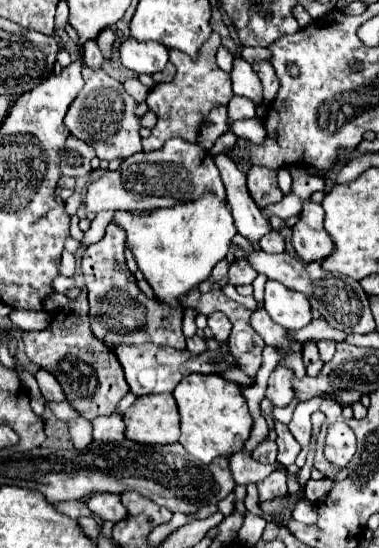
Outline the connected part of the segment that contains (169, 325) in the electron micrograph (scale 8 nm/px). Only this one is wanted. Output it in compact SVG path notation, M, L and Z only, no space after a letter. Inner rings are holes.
M111 222L107 226L107 234L97 244L91 244L83 250L81 256L81 272L85 276L85 286L89 290L89 326L95 338L107 342L109 346L119 344L161 344L173 348L185 348L185 338L181 332L183 308L167 308L165 304L157 304L149 298L129 296L135 292L135 278L125 264L125 230ZM113 292L125 294L113 294Z

